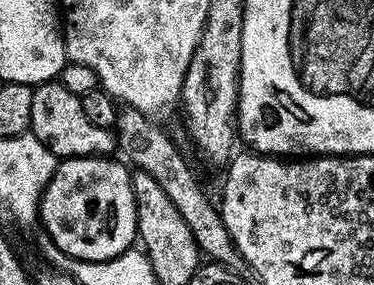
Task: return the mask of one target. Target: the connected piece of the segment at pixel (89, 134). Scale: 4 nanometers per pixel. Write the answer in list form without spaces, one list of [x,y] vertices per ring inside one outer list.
[[[60,81],[38,83],[33,87],[29,125],[32,134],[58,157],[105,157],[115,147],[114,132],[90,124],[84,115],[82,96],[69,92]]]

